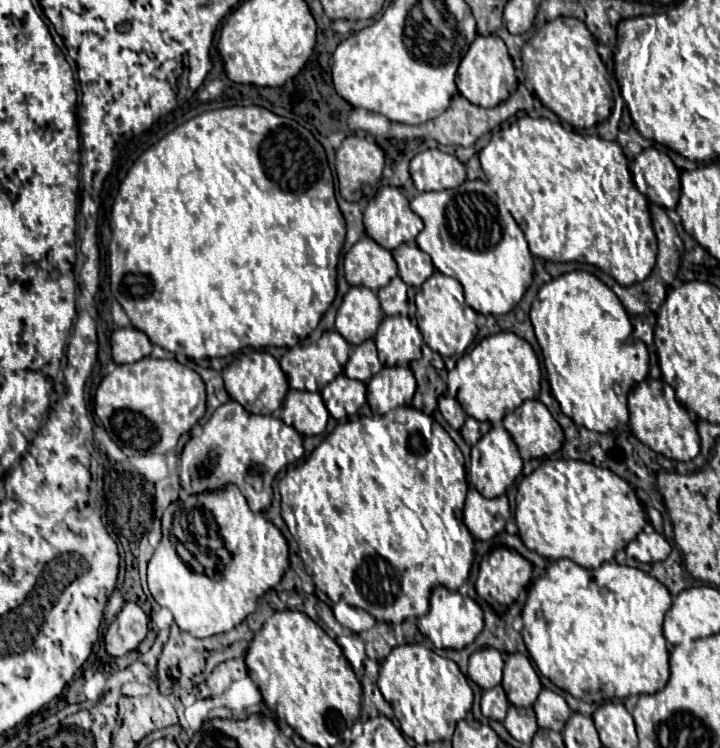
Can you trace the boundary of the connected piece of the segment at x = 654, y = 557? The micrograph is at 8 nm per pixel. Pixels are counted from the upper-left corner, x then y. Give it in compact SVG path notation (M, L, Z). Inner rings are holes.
M641 532L631 544L626 547L629 558L641 560L641 562L661 562L669 556L671 546L659 532Z

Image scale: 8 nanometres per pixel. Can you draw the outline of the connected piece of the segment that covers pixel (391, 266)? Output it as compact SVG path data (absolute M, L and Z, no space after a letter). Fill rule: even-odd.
M363 236L345 254L343 270L351 286L365 286L377 292L397 276L397 262L387 248L379 246L373 238Z

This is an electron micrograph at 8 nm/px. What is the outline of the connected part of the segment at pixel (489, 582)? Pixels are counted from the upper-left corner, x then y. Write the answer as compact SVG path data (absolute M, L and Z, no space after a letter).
M499 546L491 550L481 564L477 578L477 594L487 602L497 600L509 606L529 586L531 572L533 566L527 558L523 558L513 548Z

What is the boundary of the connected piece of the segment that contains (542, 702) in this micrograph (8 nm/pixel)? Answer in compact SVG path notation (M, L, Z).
M543 690L537 698L537 702L533 704L533 708L537 714L537 724L541 728L549 728L555 732L561 732L567 718L571 716L571 708L563 700L563 696L559 696L551 690Z

